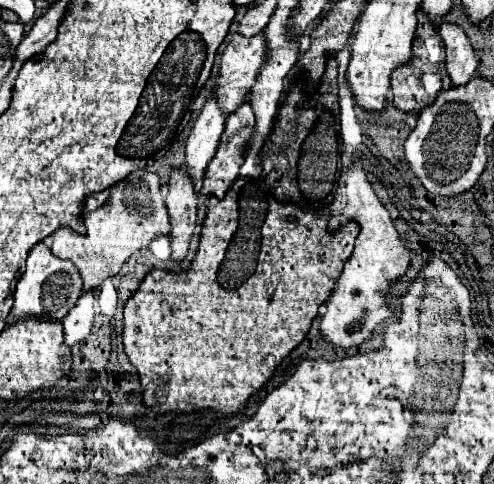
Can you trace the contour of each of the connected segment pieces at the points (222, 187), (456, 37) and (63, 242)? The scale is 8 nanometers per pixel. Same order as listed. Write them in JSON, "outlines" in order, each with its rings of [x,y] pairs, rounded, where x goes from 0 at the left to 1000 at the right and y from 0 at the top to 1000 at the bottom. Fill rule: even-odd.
{"outlines":[[[[502,213],[486,217],[486,225],[457,246],[457,267],[445,287],[445,304],[433,329],[421,337],[409,378],[409,403],[449,411],[466,382],[478,374],[482,353],[494,337],[498,295],[514,267],[514,233]]],[[[895,48],[891,52],[891,76],[903,101],[903,147],[915,163],[915,180],[943,176],[968,134],[968,122],[960,114],[960,101],[943,76],[943,68],[919,52],[919,48]]],[[[300,349],[271,353],[251,374],[227,386],[227,403],[202,432],[174,440],[170,465],[178,486],[158,486],[138,477],[138,469],[117,473],[105,486],[105,527],[121,535],[138,535],[154,548],[166,572],[166,605],[198,597],[215,576],[243,564],[247,548],[287,514],[300,514],[304,498],[320,486],[344,481],[340,436],[328,415],[328,382],[320,362],[304,357]]]]}

